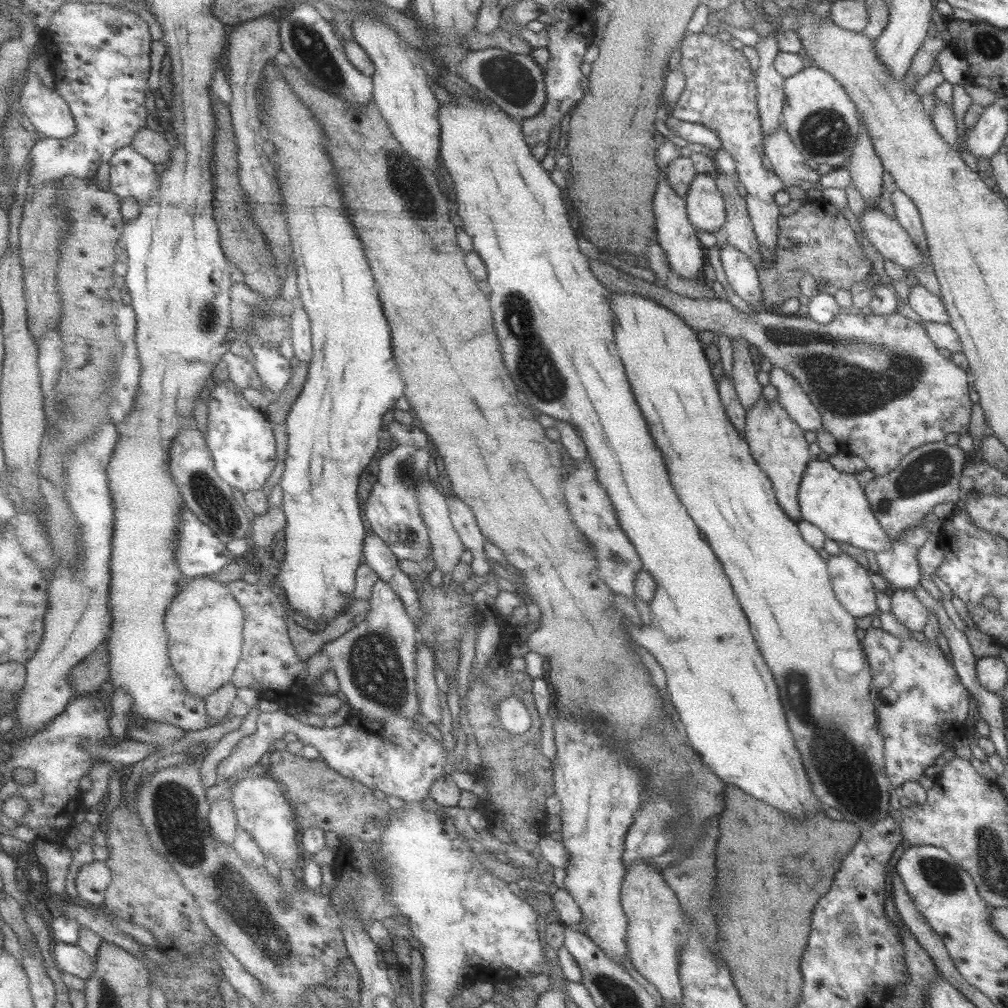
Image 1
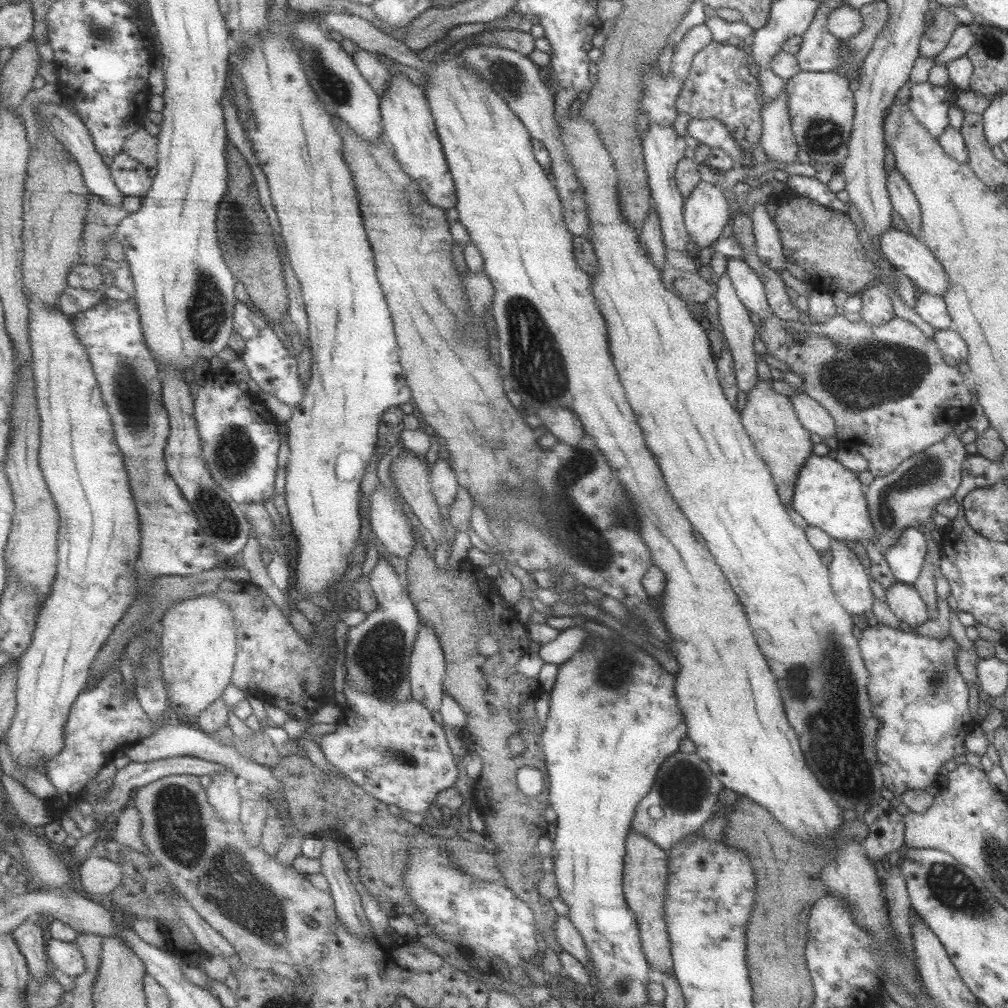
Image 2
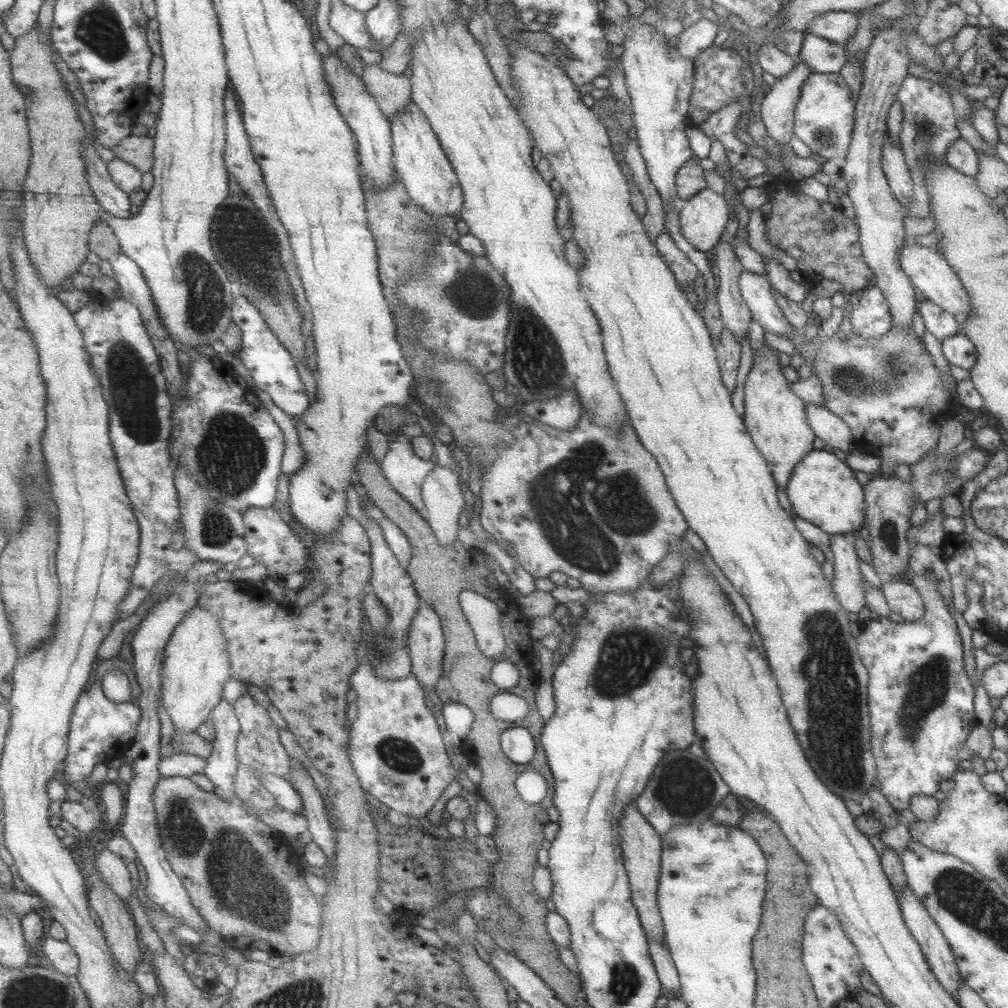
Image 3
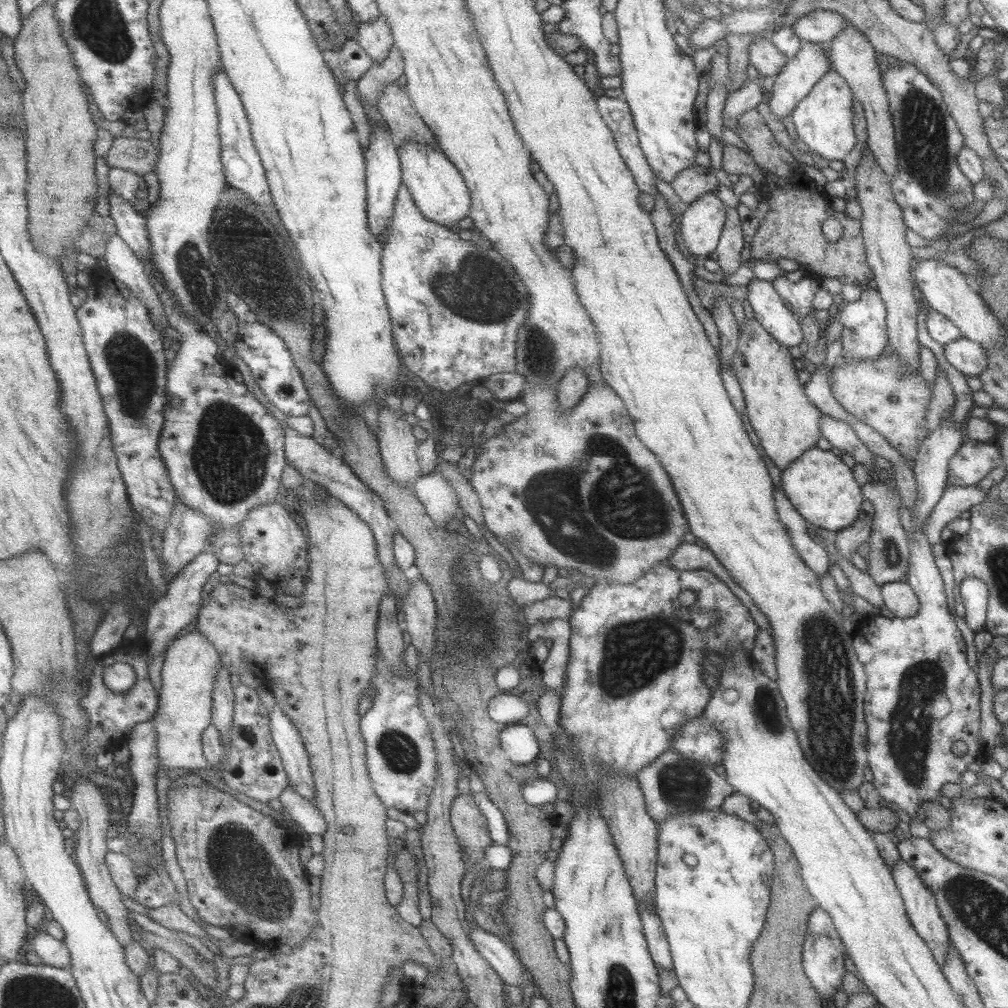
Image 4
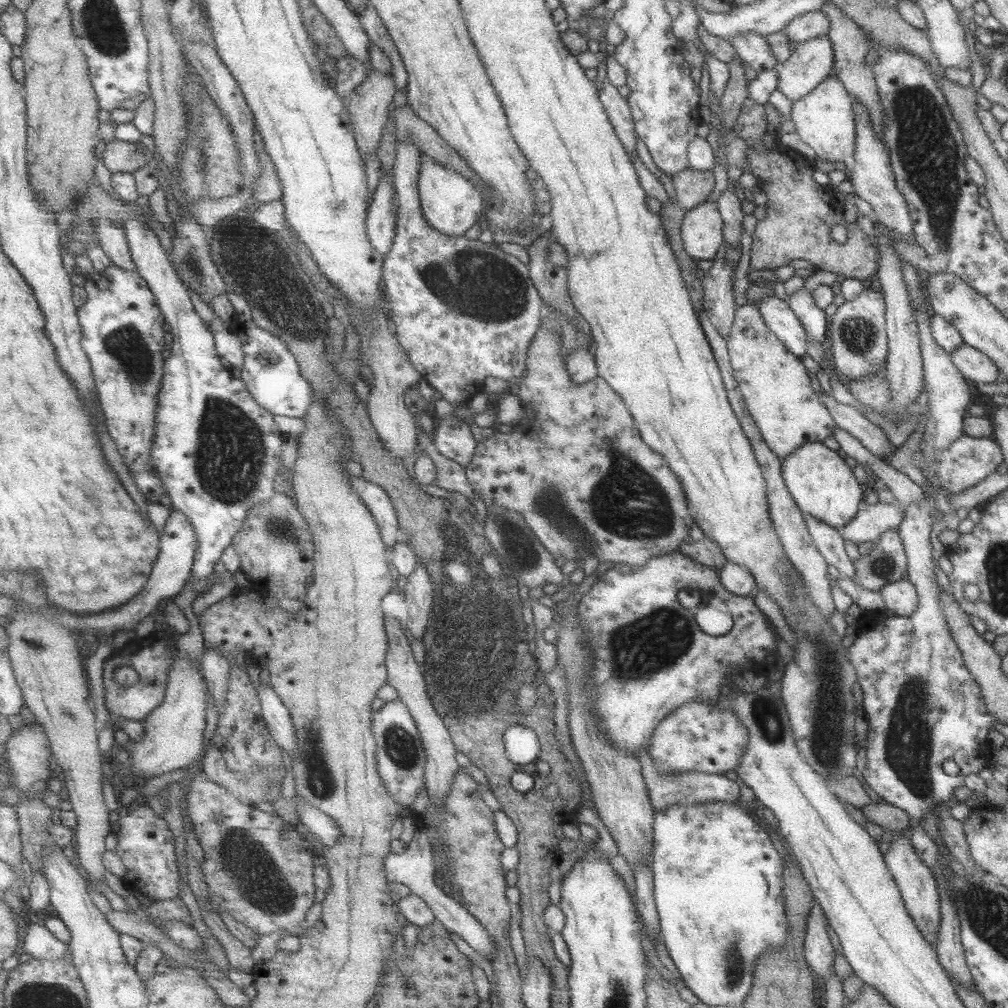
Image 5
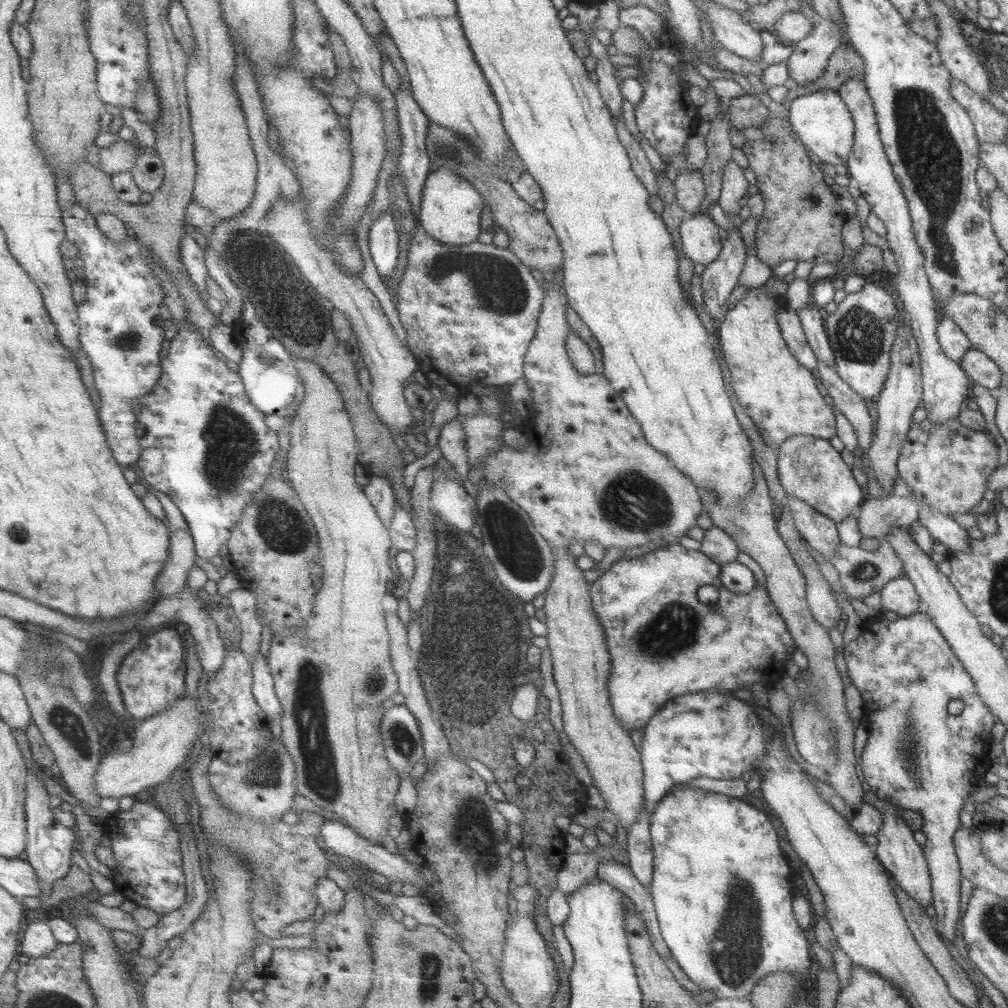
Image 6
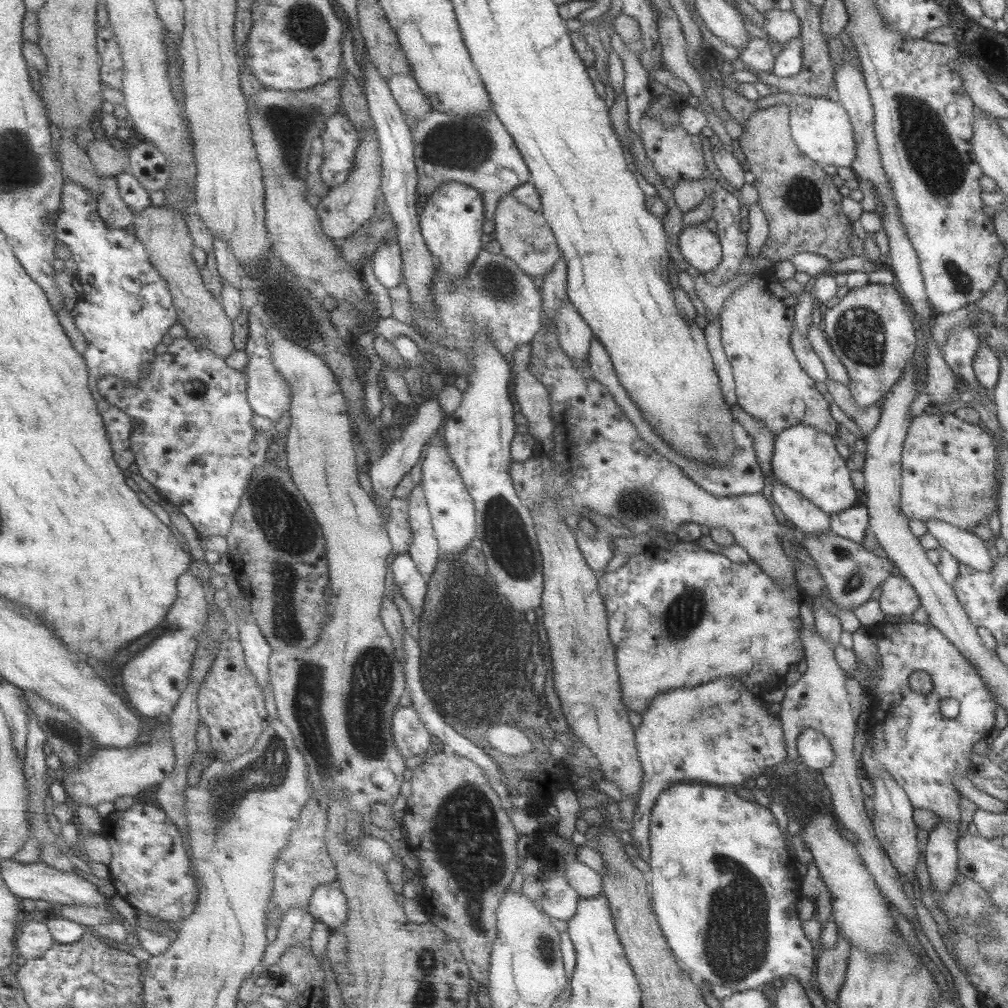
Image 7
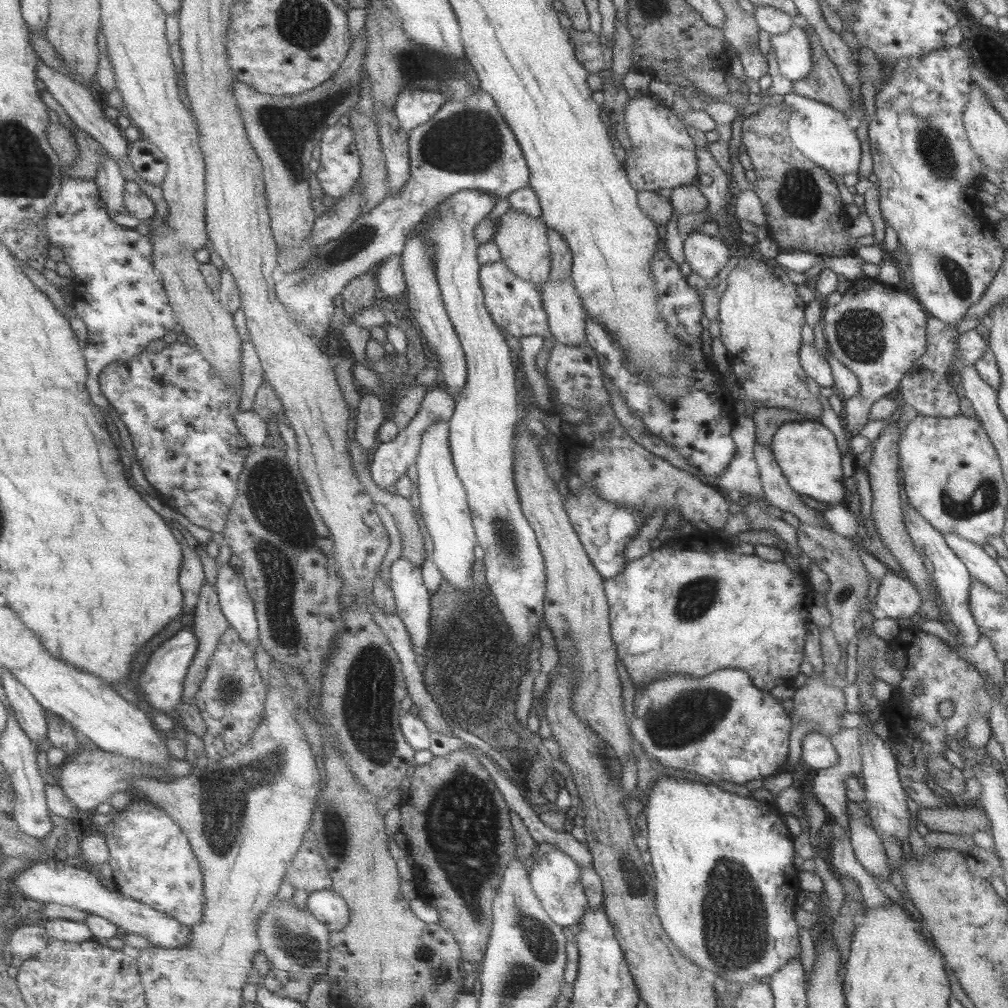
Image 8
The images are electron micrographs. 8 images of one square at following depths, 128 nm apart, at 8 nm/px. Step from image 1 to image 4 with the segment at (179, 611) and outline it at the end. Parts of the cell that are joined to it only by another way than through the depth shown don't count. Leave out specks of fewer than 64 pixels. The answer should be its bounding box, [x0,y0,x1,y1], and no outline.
[153,626,222,770]

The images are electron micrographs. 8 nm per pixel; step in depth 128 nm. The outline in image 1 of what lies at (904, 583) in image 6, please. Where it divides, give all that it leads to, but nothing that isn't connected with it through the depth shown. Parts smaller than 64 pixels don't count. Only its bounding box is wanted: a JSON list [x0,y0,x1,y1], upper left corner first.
[890,590,928,636]

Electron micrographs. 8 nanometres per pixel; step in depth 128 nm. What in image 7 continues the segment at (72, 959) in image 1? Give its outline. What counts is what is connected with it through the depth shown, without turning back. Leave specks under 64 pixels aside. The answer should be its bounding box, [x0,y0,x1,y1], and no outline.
[16,920,56,961]

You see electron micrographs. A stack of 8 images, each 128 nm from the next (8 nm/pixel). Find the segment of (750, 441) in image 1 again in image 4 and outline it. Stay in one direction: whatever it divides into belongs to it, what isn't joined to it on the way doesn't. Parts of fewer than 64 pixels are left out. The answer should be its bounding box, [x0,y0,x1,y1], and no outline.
[730,317,821,471]

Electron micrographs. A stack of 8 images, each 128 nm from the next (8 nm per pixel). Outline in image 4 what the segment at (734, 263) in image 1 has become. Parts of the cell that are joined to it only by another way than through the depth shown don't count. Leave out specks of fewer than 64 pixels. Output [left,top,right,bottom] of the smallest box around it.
[745,277,804,346]

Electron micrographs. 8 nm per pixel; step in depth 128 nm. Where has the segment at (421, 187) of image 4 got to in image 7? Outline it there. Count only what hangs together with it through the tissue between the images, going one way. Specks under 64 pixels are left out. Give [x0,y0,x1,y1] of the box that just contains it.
[420,181,485,278]

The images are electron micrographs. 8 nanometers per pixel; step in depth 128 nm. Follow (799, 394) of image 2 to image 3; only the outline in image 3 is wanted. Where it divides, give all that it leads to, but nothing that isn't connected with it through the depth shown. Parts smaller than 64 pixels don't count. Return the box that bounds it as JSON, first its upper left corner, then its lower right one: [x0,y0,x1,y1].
[804,402,853,452]

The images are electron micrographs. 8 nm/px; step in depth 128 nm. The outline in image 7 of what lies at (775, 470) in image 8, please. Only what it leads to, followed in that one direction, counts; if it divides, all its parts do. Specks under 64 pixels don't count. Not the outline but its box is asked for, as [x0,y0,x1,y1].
[771,474,829,535]

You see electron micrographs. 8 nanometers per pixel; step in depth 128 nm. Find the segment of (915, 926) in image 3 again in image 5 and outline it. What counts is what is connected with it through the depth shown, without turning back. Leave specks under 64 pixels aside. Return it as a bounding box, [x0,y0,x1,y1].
[882,837,940,947]

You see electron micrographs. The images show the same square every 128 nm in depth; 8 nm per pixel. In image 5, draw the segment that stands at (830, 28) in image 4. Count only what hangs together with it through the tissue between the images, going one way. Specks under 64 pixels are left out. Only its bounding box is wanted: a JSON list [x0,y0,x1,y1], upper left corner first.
[783,10,829,44]

